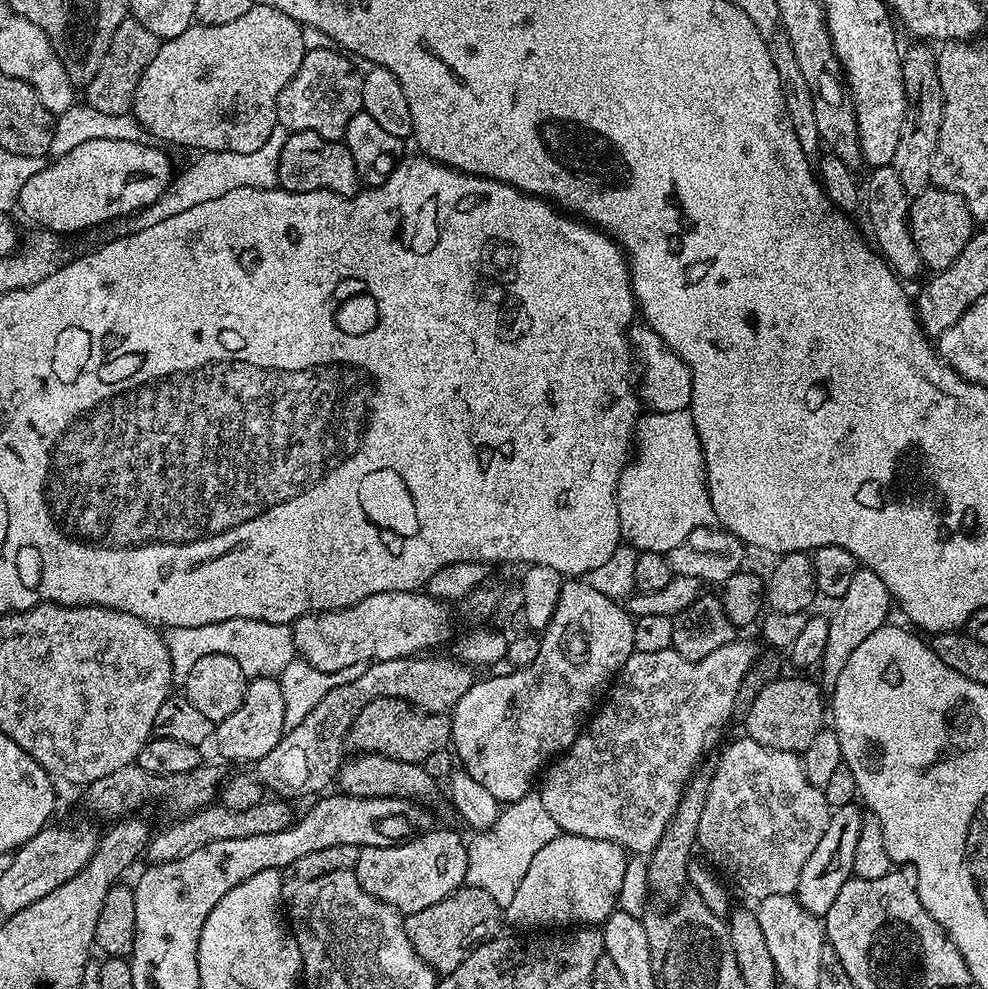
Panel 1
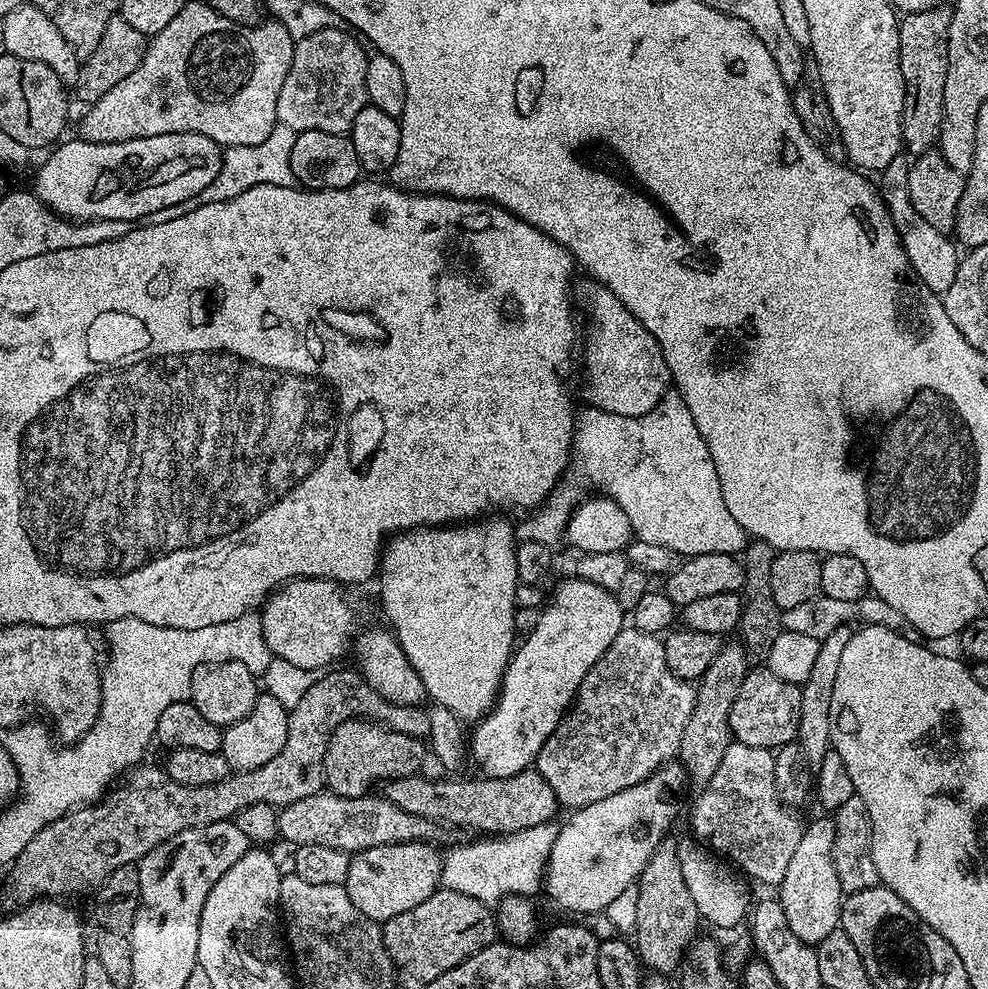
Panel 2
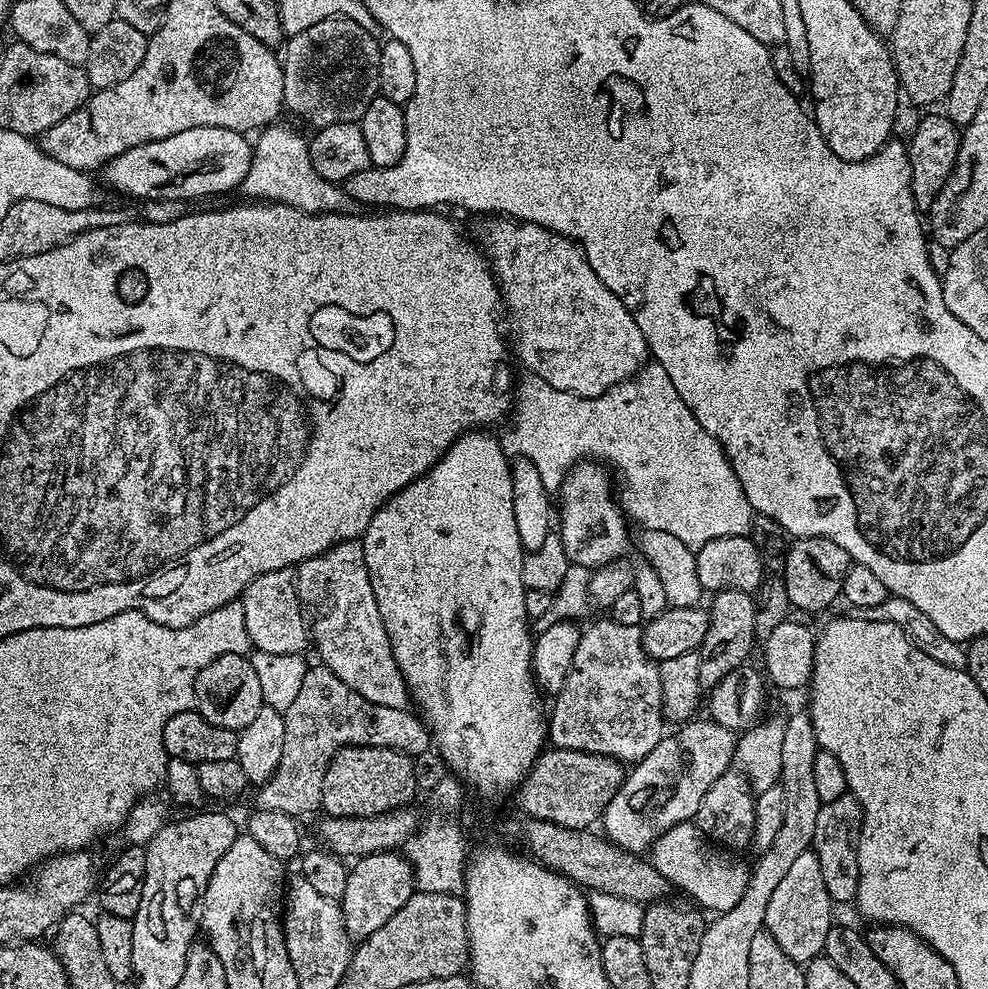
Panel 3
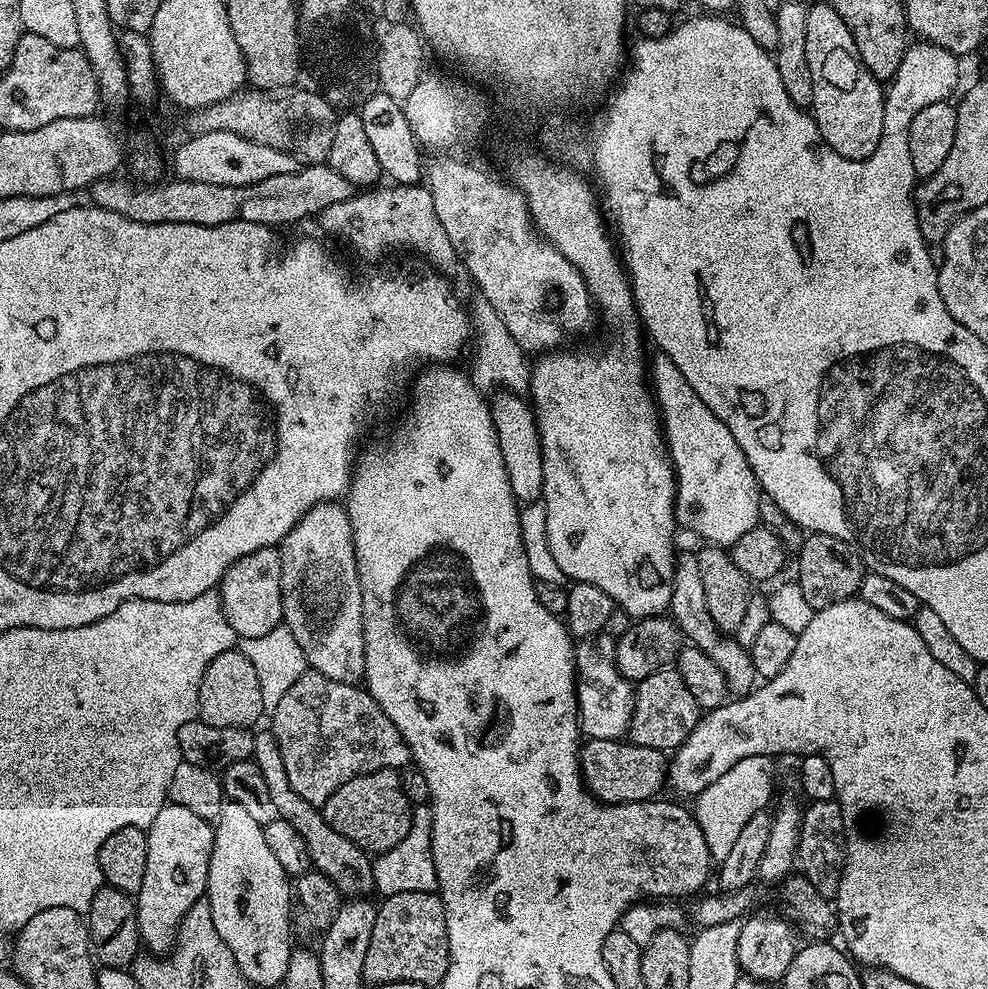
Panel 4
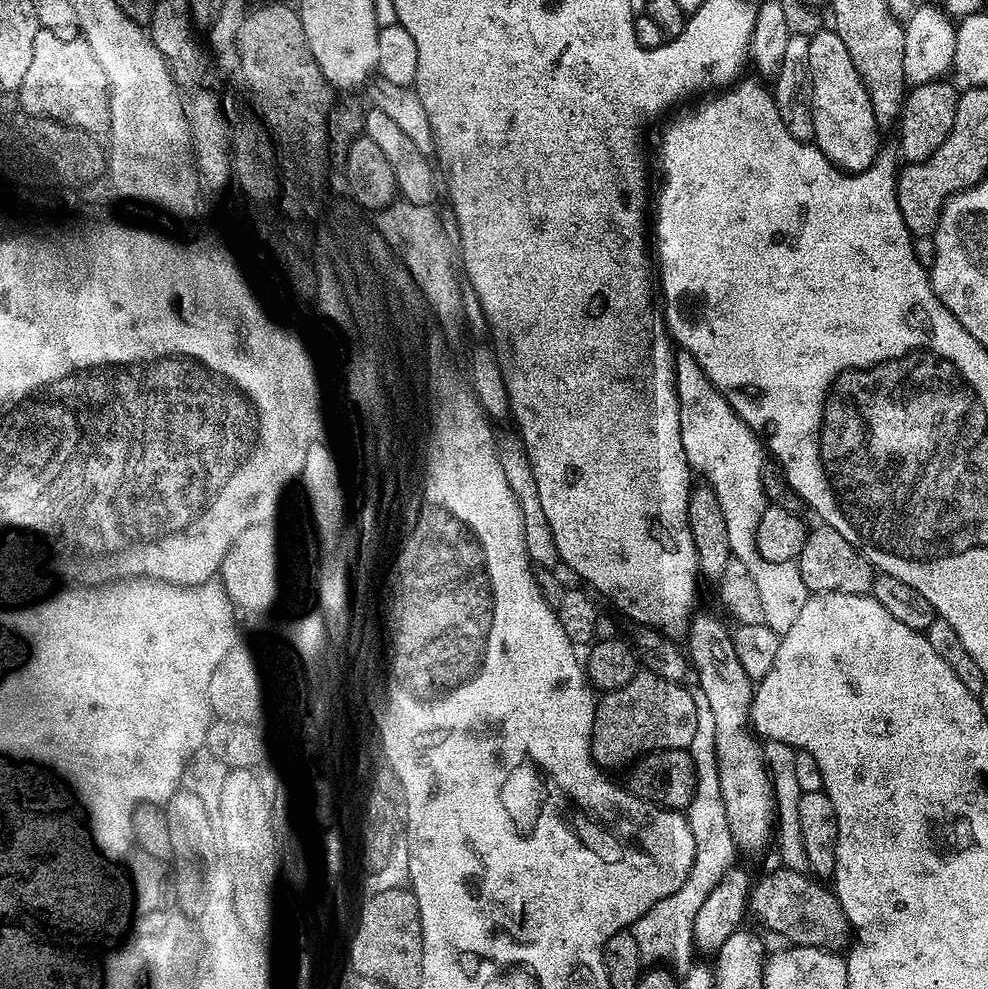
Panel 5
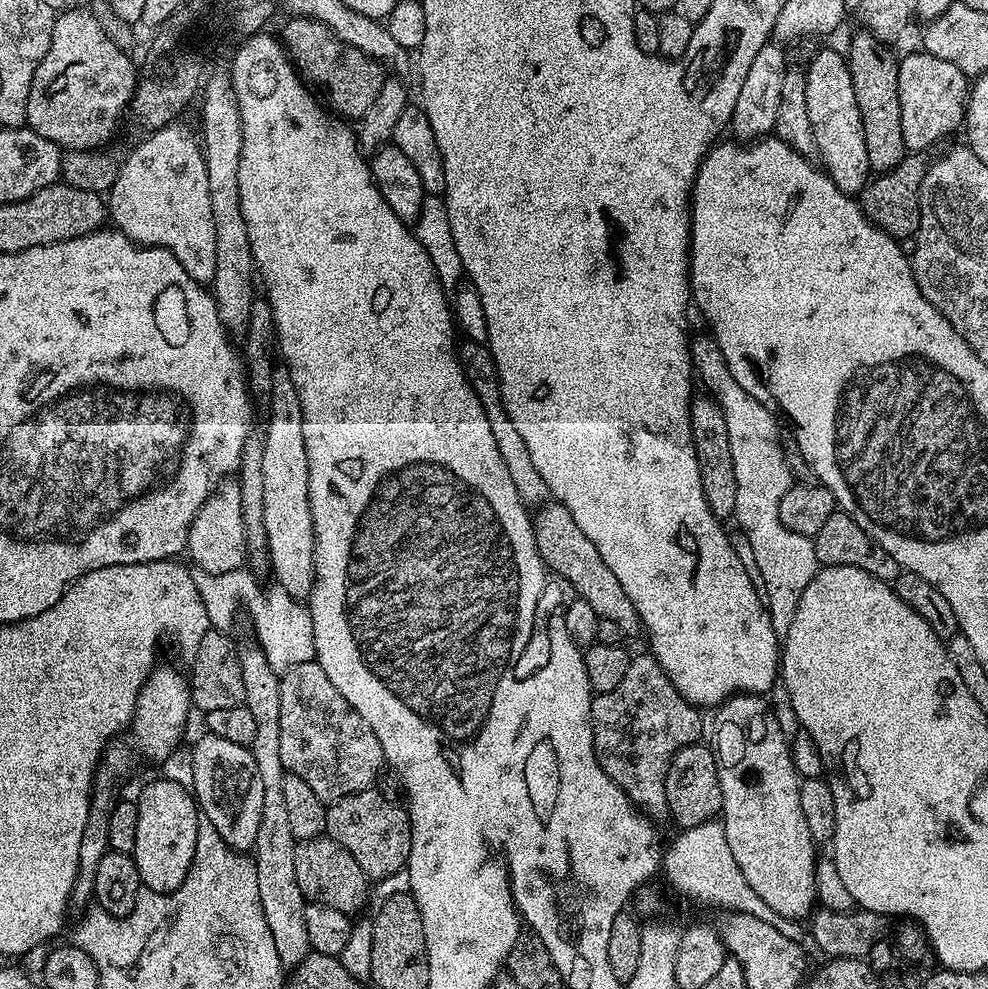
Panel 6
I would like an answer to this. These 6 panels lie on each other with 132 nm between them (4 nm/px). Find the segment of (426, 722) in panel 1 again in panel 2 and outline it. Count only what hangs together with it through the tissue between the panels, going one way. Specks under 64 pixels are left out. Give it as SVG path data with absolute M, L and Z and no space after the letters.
M347 720L334 730L326 746L324 783L327 791L336 796L367 796L373 791L372 784L417 775L422 758L426 758L429 750L424 740L410 738L410 734L398 734L398 730L390 730L375 720Z

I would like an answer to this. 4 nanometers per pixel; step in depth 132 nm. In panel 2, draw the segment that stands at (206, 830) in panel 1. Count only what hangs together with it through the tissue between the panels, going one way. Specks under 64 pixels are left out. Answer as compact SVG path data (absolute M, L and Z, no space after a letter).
M325 790L310 794L310 798L298 798L298 802L285 804L279 813L279 839L284 839L291 846L331 846L333 850L355 854L374 846L415 840L435 842L440 846L453 843L451 827L441 826L437 821L427 820L418 814L406 814L406 810L394 806L394 802L382 794L346 798Z

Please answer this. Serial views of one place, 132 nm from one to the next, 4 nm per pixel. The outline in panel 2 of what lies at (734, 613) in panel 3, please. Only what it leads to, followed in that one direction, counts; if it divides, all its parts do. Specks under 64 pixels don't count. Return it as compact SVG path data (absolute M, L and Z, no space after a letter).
M721 643L718 654L714 654L714 662L706 666L704 675L695 685L696 701L694 714L690 714L690 722L686 722L686 730L682 730L682 742L678 753L679 763L684 765L688 779L697 789L704 788L714 778L714 770L722 763L728 747L734 743L730 728L730 710L738 696L743 678L749 672L748 655L744 653L744 645Z

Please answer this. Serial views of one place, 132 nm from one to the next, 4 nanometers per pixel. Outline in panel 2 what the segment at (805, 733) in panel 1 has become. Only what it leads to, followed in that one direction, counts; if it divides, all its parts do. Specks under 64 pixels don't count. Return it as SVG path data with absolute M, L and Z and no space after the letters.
M767 666L749 669L739 687L738 696L730 710L730 728L733 739L742 745L775 750L796 740L798 719L801 717L799 685L778 678Z

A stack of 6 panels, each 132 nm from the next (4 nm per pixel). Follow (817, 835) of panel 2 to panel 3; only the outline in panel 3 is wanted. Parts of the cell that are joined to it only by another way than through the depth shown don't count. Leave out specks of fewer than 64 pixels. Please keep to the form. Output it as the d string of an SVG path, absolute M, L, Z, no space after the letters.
M809 850L803 852L799 858L794 858L790 870L774 889L770 903L766 905L763 931L768 932L774 938L774 942L778 942L778 946L782 948L782 954L786 954L796 964L806 966L823 953L826 946L826 934L830 934L834 923L832 911L834 911L834 905L830 894L826 894L826 882L822 882L822 868L818 866L815 852Z

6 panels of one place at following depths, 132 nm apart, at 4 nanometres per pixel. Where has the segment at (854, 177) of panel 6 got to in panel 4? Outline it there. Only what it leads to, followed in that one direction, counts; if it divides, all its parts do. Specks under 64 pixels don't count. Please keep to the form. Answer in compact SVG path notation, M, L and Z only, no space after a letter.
M827 2L808 8L806 62L810 62L810 78L814 78L810 115L816 121L821 141L847 160L870 158L882 138L885 89L866 70L846 22Z

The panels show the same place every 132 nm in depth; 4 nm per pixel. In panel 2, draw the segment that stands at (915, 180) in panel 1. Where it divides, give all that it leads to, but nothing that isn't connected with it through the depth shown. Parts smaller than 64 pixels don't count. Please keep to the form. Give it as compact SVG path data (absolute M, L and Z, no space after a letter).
M943 6L927 8L921 12L909 12L900 20L898 46L904 79L902 134L907 151L909 148L913 157L933 151L940 138L948 69L948 31L951 21L951 11Z

